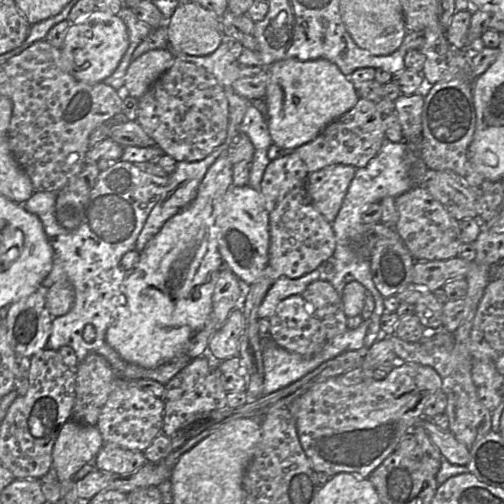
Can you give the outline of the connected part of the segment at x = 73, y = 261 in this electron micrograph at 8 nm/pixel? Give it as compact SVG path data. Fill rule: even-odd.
M118 160L110 168L99 173L82 221L74 230L63 228L56 219L55 191L34 192L22 205L27 212L35 214L41 220L53 248L53 266L44 279L42 288L48 289L59 279L66 279L75 291L71 310L63 316L53 317L46 349L57 351L62 346L69 346L74 350L79 363L90 353L100 354L109 362L118 378L151 379L163 385L168 384L191 361L187 357L177 357L156 368L146 369L124 361L106 342L107 329L118 316L118 308L124 304L122 284L128 271L121 267L121 259L125 253L135 249L137 238L162 193L163 187L153 183L138 165ZM88 325L95 329L92 342L83 338L84 329Z

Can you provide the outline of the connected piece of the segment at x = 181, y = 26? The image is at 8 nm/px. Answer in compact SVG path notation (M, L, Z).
M180 3L168 25L169 46L191 56L206 56L224 42L220 17L198 3Z

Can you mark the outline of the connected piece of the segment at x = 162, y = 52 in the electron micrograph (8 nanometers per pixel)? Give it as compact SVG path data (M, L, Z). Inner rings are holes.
M168 49L150 50L132 60L124 83L128 96L141 98L154 82L172 66L173 61L174 55Z

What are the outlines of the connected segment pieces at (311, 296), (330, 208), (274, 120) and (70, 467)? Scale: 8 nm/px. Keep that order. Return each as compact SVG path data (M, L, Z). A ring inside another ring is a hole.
M316 280L301 294L313 315L322 320L341 310L341 297L326 280Z
M335 164L308 174L307 193L328 222L335 220L355 173L352 165Z
M326 59L277 61L267 67L267 75L265 100L269 133L273 144L287 151L314 140L326 126L352 109L360 98L350 78Z
M73 419L61 428L52 452L52 466L60 483L73 481L76 472L95 459L104 445L96 426L80 424Z

